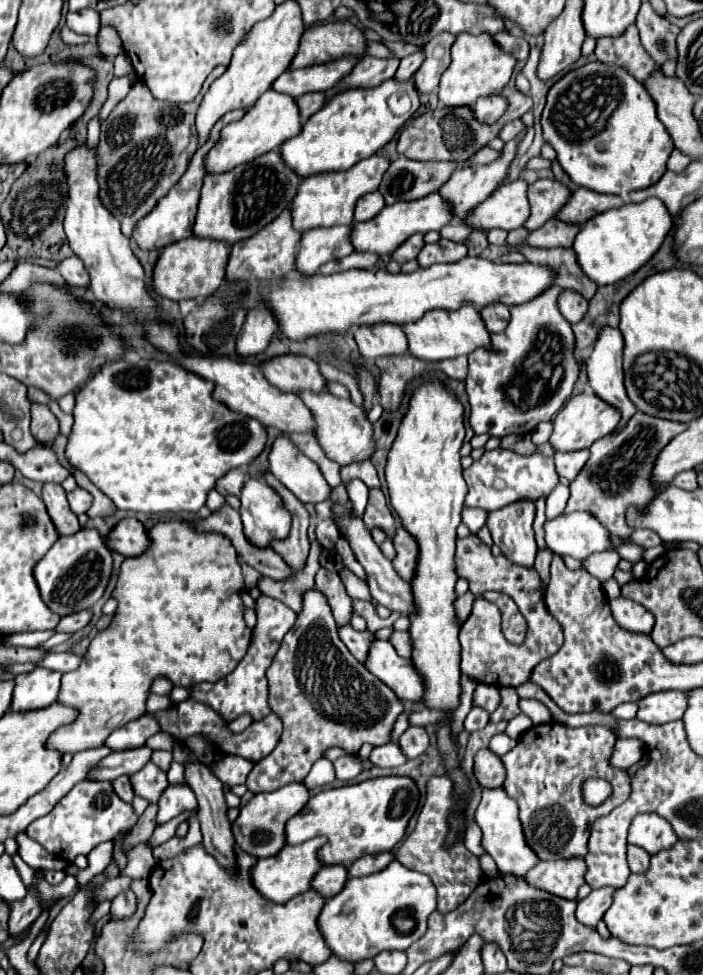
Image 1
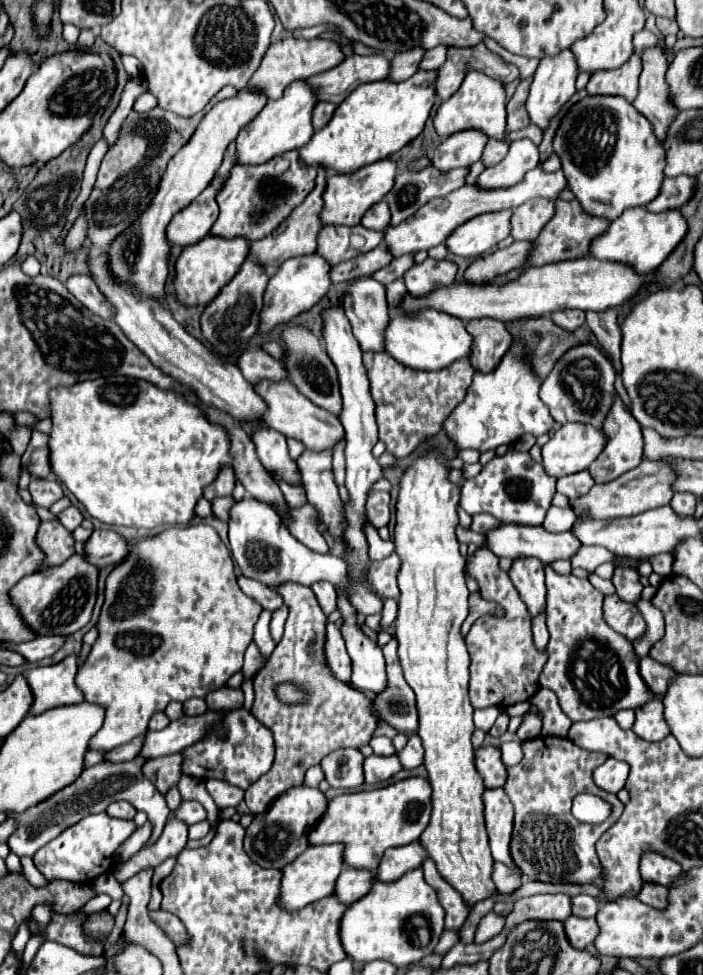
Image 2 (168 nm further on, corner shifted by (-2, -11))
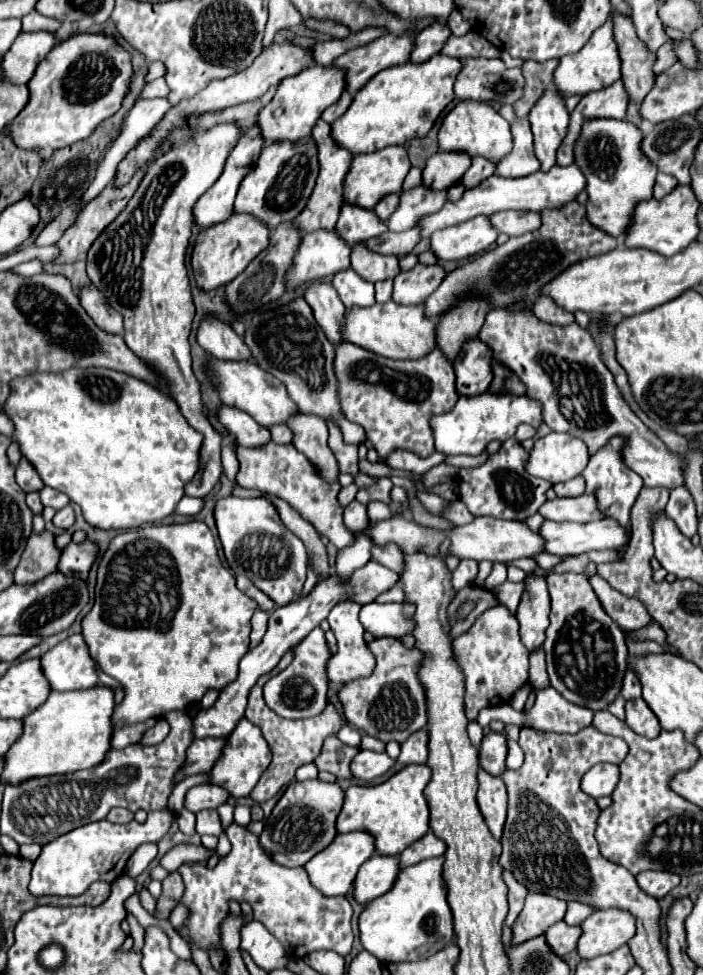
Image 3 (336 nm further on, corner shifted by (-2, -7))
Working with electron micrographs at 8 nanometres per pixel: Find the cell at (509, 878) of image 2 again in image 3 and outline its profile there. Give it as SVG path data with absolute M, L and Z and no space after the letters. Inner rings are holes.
M504 869L504 881L508 885L508 917L506 917L506 923L508 927L512 927L514 919L518 917L518 913L522 911L522 905L524 905L524 897L528 893L528 889L524 887L524 883L520 883L510 869Z

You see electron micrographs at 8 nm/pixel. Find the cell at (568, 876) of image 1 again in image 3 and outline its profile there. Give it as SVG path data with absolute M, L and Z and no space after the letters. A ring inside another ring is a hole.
M528 893L524 909L512 925L512 943L526 941L544 933L550 925L558 923L566 915L566 901L546 895L546 893Z

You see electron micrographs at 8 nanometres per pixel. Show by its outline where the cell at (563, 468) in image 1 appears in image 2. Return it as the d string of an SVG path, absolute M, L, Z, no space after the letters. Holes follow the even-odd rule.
M580 471L580 473L574 473L574 475L568 475L568 477L560 477L558 479L558 491L562 495L566 495L568 499L574 499L574 497L582 497L584 493L588 493L594 485L594 479L588 471Z

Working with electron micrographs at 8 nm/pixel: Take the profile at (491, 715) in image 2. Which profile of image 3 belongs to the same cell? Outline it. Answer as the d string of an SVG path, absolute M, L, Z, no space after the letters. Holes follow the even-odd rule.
M544 687L544 689L536 689L536 699L534 699L534 707L526 709L524 713L518 713L516 709L512 709L510 705L496 705L492 709L482 709L478 715L478 725L486 727L492 719L498 719L502 723L514 723L520 727L532 727L532 729L540 729L540 731L556 731L556 733L578 733L580 729L588 727L592 723L592 715L594 711L572 705L570 701L566 701L554 687Z

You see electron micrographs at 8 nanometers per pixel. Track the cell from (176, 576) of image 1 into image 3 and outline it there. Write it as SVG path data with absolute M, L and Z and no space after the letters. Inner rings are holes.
M204 521L148 525L114 537L98 565L96 603L82 621L82 637L90 655L124 689L124 701L114 709L112 727L146 723L150 717L164 717L172 709L186 709L196 705L208 689L222 689L234 681L238 663L250 647L250 617L254 611L256 601L236 587L236 579L222 565L216 539ZM112 613L126 613L126 621L116 625L114 619L108 619Z

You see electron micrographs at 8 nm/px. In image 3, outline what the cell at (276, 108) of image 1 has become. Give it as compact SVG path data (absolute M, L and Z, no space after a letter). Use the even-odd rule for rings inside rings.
M314 65L312 69L304 69L304 73L286 77L280 81L276 95L272 101L258 113L258 129L266 143L276 141L300 141L310 137L312 127L320 119L322 111L338 101L340 93L344 91L344 75L336 67L322 67Z

